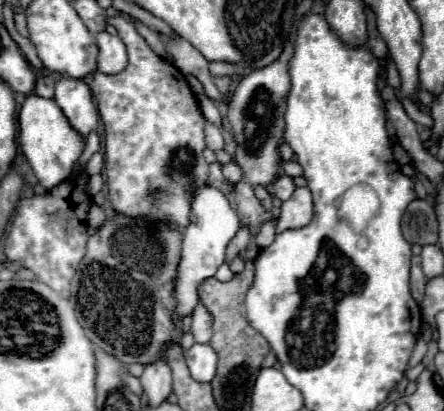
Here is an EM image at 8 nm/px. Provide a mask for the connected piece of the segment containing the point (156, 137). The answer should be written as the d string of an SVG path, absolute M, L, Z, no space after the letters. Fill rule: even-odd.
M114 16L114 18L108 18L108 24L112 24L118 32L118 36L122 38L122 42L126 44L128 48L128 66L124 72L120 74L114 74L114 76L108 76L108 74L102 74L102 72L94 72L94 80L92 80L92 96L98 104L98 113L101 121L106 128L106 184L108 184L108 190L110 190L110 202L114 206L116 212L120 214L128 214L128 216L144 216L144 218L150 218L150 220L164 220L164 218L170 218L176 226L180 228L186 228L188 224L188 210L190 210L190 200L192 200L192 190L196 186L200 186L200 182L206 184L206 178L208 178L208 162L204 160L202 156L202 150L204 150L204 116L200 112L200 106L184 78L184 74L170 62L162 60L158 54L154 54L150 50L150 46L144 42L144 38L136 32L136 28L126 22L122 16Z

